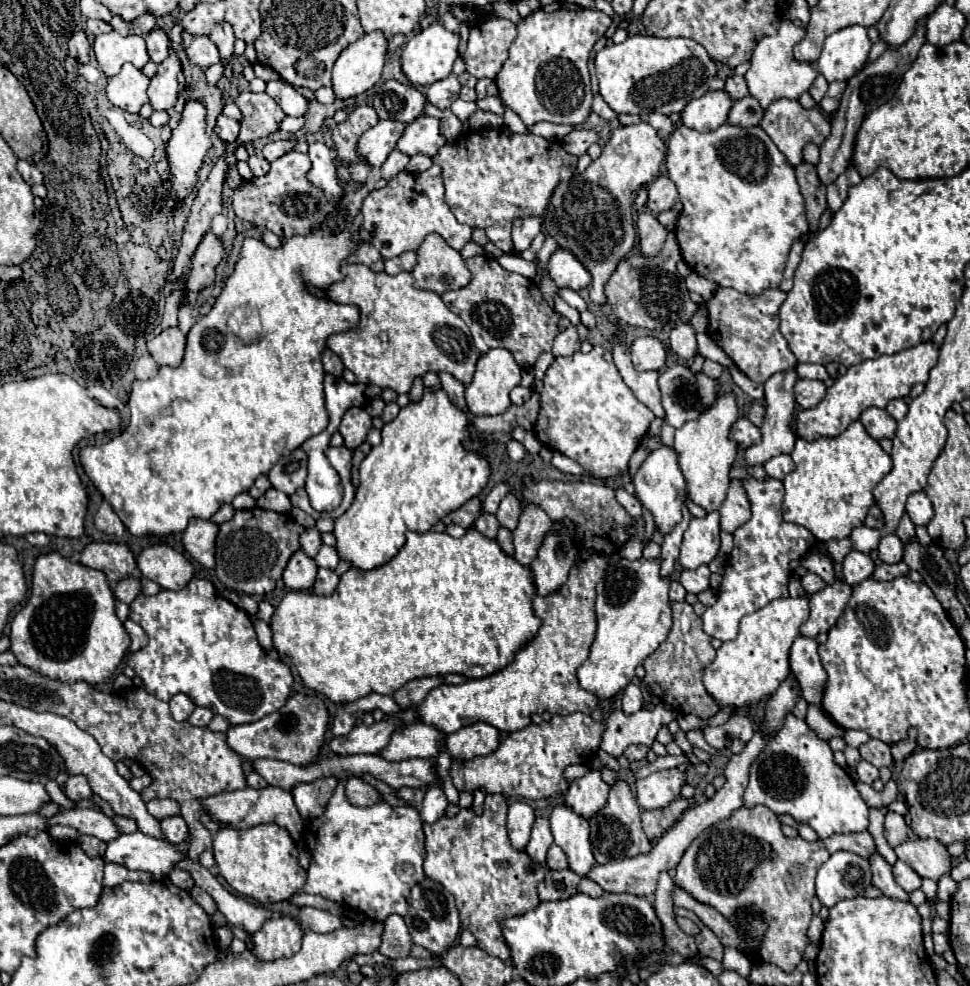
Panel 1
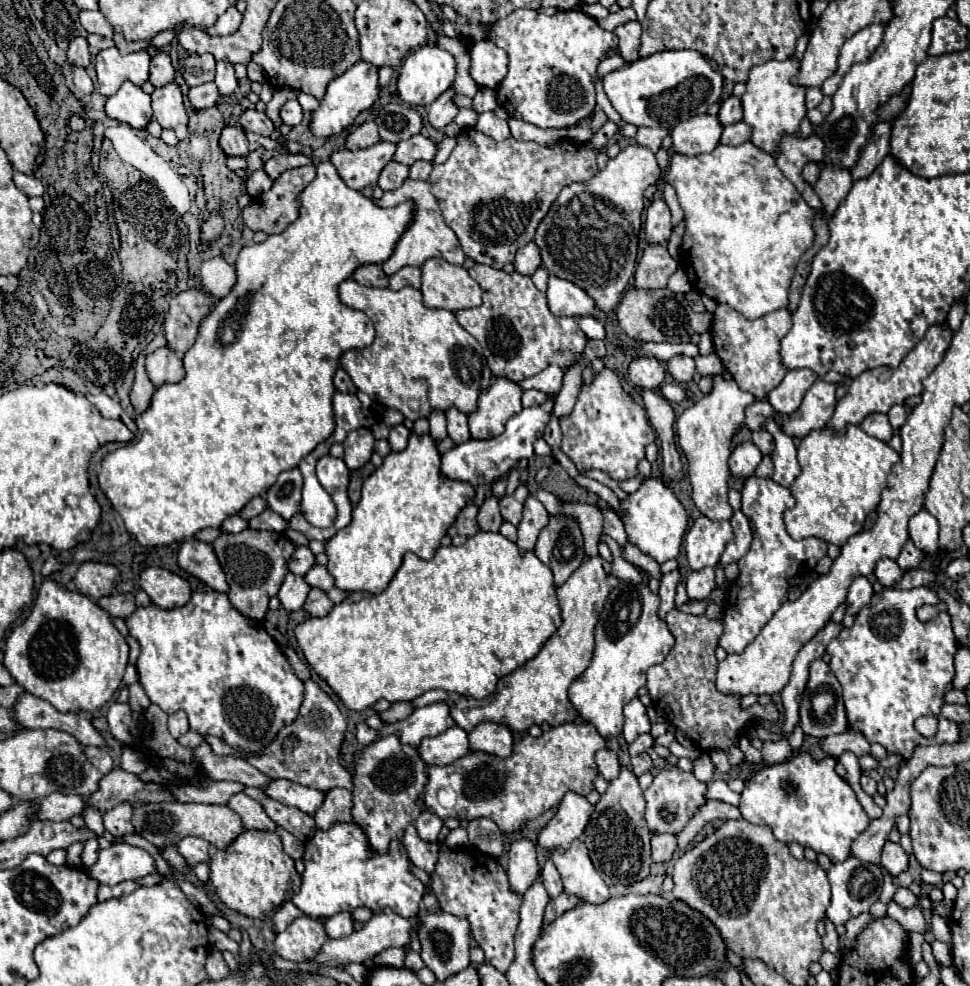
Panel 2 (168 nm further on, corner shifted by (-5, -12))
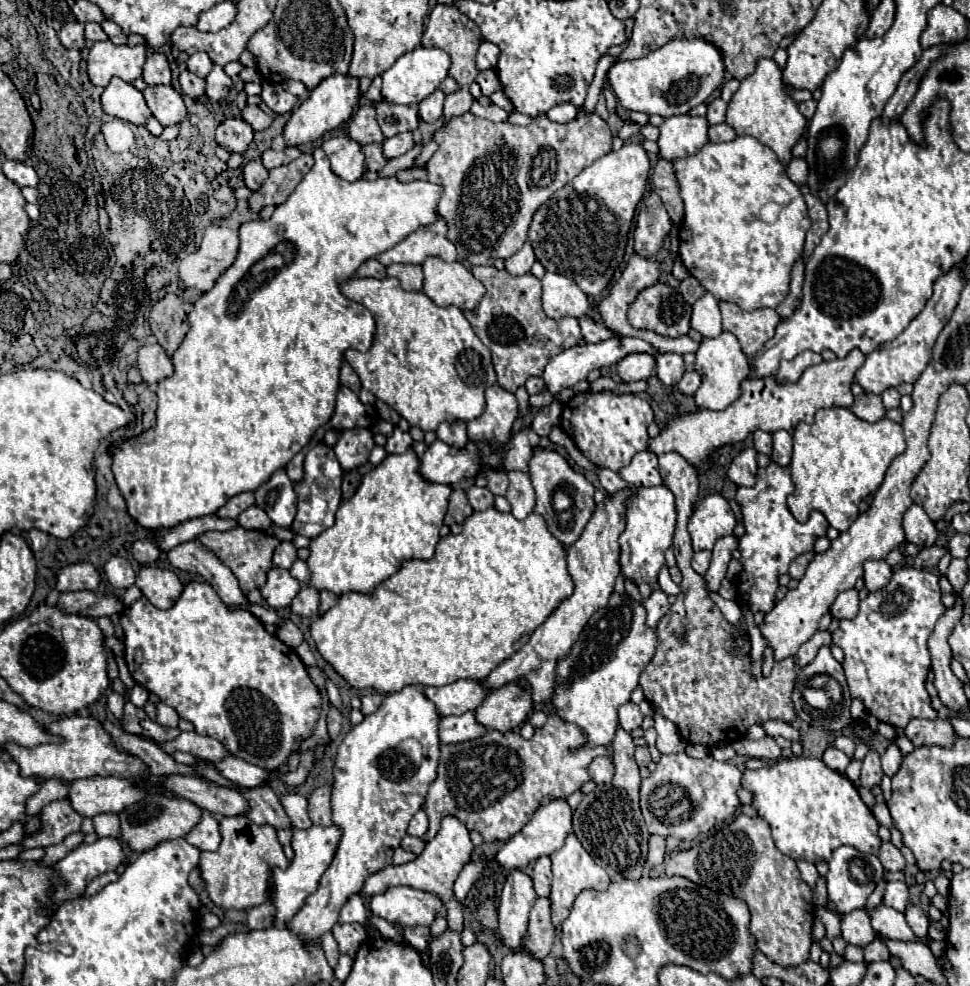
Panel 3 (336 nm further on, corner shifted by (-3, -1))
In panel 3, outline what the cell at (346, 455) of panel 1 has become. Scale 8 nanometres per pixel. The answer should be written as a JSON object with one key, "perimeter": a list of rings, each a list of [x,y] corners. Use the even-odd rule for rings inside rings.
{"perimeter":[[[323,442],[313,446],[305,458],[305,478],[299,484],[295,484],[297,516],[291,526],[295,530],[295,534],[303,534],[307,538],[317,538],[321,532],[325,532],[327,528],[333,526],[335,510],[341,504],[341,480],[343,480],[343,470],[337,462],[333,448]]]}

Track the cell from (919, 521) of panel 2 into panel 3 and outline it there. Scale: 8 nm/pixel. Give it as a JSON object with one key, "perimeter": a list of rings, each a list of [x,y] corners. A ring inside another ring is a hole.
{"perimeter":[[[913,504],[905,512],[903,530],[905,530],[907,542],[917,544],[917,546],[933,546],[937,540],[935,522],[927,516],[927,512],[919,504]]]}

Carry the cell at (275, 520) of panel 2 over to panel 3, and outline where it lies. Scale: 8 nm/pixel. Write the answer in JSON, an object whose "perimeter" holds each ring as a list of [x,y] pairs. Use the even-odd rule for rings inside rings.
{"perimeter":[[[251,506],[245,512],[241,512],[237,522],[239,526],[245,526],[249,530],[267,530],[271,526],[271,518],[259,506]]]}

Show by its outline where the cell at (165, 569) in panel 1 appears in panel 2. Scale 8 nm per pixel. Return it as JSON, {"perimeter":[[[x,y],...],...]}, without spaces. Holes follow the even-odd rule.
{"perimeter":[[[161,567],[145,569],[139,577],[139,585],[161,609],[183,607],[191,597],[189,583],[183,577]]]}

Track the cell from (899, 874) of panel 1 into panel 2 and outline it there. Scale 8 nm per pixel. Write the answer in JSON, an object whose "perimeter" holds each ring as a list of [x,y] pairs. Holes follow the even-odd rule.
{"perimeter":[[[905,887],[897,889],[897,893],[895,893],[893,901],[895,901],[897,905],[905,907],[905,909],[909,909],[909,907],[915,907],[915,905],[917,905],[917,897],[915,897],[909,889],[905,889]]]}

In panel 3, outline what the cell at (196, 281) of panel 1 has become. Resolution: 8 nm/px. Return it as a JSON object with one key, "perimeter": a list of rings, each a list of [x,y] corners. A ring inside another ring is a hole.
{"perimeter":[[[167,294],[163,300],[159,300],[151,308],[149,326],[157,342],[171,356],[189,330],[189,320],[183,310],[183,298],[177,294]]]}

